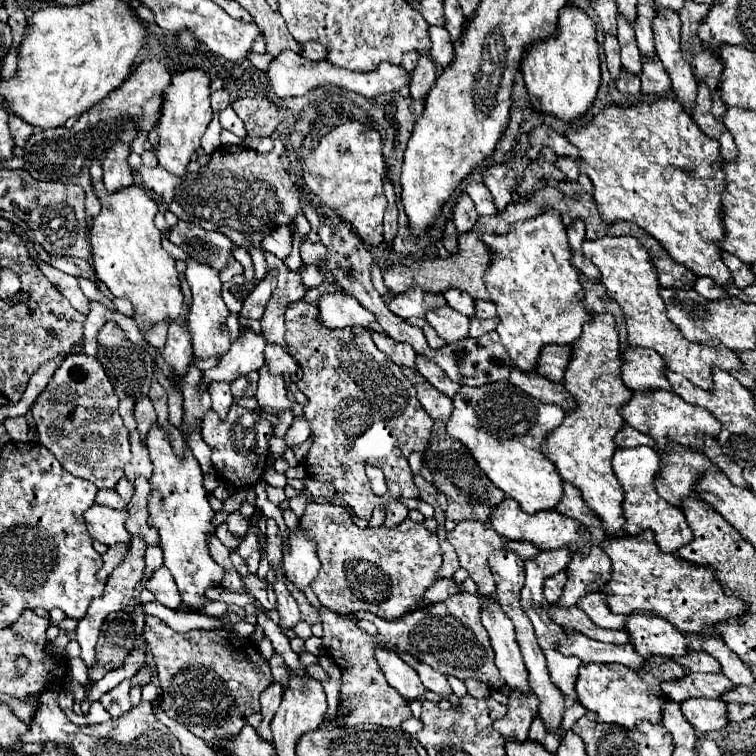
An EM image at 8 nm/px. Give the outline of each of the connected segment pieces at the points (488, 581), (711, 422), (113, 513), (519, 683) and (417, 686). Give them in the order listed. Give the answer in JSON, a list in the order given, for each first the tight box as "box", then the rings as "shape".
[{"box":[446,520,540,594],"shape":[[[464,520],[464,522],[456,524],[454,532],[448,532],[446,538],[454,546],[458,558],[460,558],[460,566],[466,568],[470,572],[470,578],[478,584],[478,592],[480,594],[494,594],[496,592],[496,584],[494,584],[494,578],[492,578],[492,570],[488,570],[488,556],[494,550],[512,550],[522,560],[536,558],[536,554],[540,552],[540,548],[538,546],[532,546],[532,542],[514,542],[514,540],[508,540],[508,538],[496,534],[492,528],[486,528],[484,524],[480,524],[476,520]]]},{"box":[622,390,722,452],"shape":[[[656,390],[652,394],[634,392],[632,400],[622,408],[622,416],[636,430],[652,436],[658,442],[658,448],[662,452],[670,450],[670,440],[680,444],[680,446],[688,446],[690,450],[702,450],[704,448],[704,436],[718,438],[718,434],[722,430],[720,422],[716,420],[716,416],[712,416],[712,412],[708,412],[700,406],[686,404],[680,396],[664,392],[664,390]]]},{"box":[84,504,132,546],"shape":[[[94,504],[90,510],[84,512],[88,532],[106,546],[116,546],[120,542],[128,542],[130,546],[132,536],[124,528],[126,518],[128,518],[126,510],[110,510],[98,504]]]},{"box":[482,604,528,694],"shape":[[[490,604],[488,608],[482,608],[482,624],[490,634],[492,650],[496,654],[494,660],[502,678],[506,680],[506,686],[510,690],[516,690],[518,694],[528,694],[528,670],[522,662],[510,618],[498,604]]]},{"box":[376,650,428,700],"shape":[[[376,650],[376,658],[378,664],[388,680],[388,684],[400,692],[400,696],[404,700],[418,700],[418,698],[426,698],[428,690],[424,690],[424,684],[420,682],[418,674],[414,668],[410,668],[398,654],[388,652],[388,650]]]}]

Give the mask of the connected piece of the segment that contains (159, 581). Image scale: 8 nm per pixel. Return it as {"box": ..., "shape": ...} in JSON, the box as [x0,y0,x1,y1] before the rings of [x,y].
{"box":[146,566,180,610],"shape":[[[160,566],[154,576],[148,580],[146,588],[156,596],[156,600],[170,610],[176,610],[180,606],[180,594],[176,590],[176,582],[172,582],[172,574],[164,566]]]}

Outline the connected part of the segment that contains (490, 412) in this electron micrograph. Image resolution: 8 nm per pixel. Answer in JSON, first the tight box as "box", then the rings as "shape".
{"box":[448,382,564,512],"shape":[[[494,382],[478,388],[462,386],[452,402],[454,412],[448,422],[448,434],[470,448],[486,476],[504,490],[506,496],[514,498],[524,512],[554,510],[564,496],[564,480],[554,462],[542,454],[542,444],[548,432],[562,424],[562,408],[542,404],[510,382]]]}

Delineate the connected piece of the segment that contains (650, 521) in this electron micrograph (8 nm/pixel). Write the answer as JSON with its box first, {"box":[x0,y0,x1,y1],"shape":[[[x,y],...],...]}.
{"box":[612,446,692,554],"shape":[[[638,446],[638,448],[618,448],[612,458],[612,468],[620,484],[624,486],[626,498],[624,498],[624,516],[626,524],[624,530],[634,536],[644,530],[656,532],[656,544],[666,554],[676,554],[682,546],[692,542],[692,530],[684,518],[684,512],[680,508],[674,508],[666,500],[662,500],[654,488],[656,476],[660,472],[662,456],[650,448],[650,446]]]}

